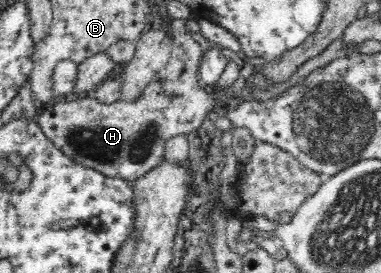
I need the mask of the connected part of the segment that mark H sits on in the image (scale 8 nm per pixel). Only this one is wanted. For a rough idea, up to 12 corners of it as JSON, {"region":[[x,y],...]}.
{"region":[[199,43],[171,59],[135,100],[83,95],[36,120],[71,161],[134,182],[217,103]]}

